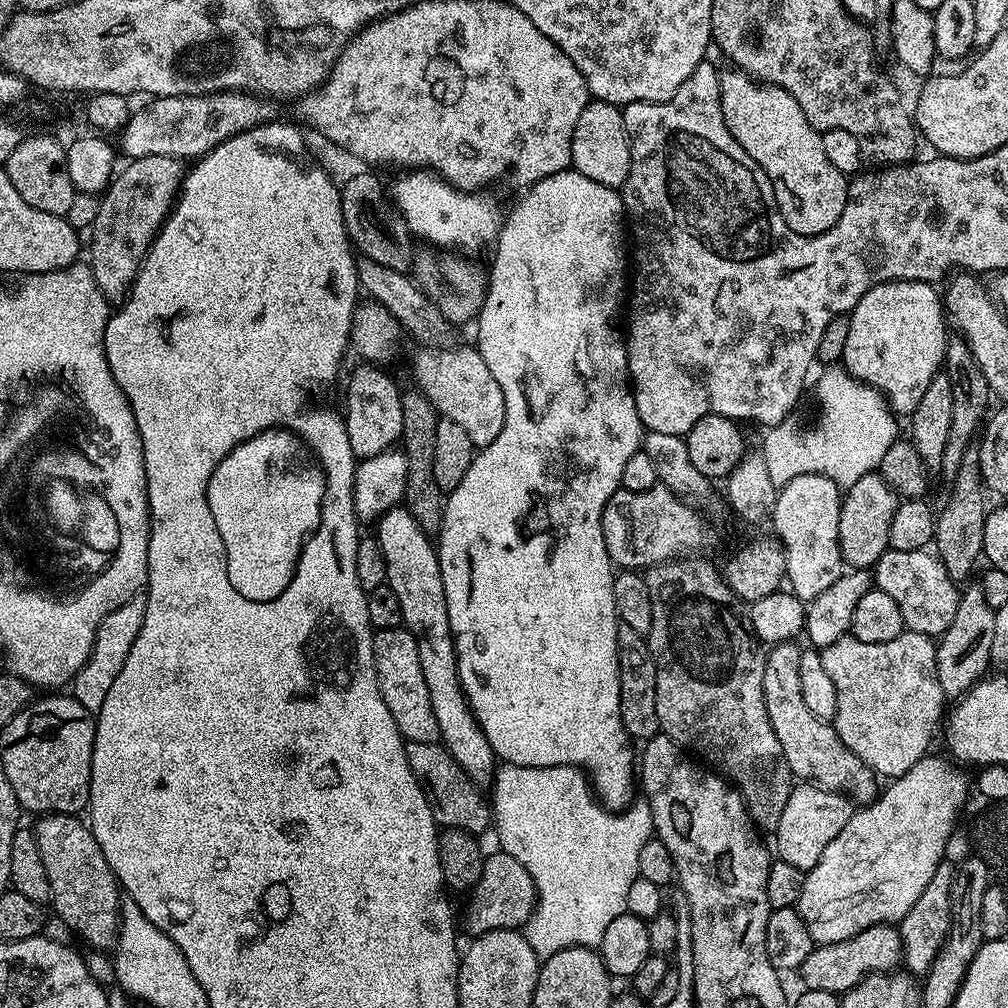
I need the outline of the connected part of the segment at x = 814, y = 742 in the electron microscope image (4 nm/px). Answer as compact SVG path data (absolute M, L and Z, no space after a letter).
M789 642L771 645L766 652L762 674L766 714L770 714L770 726L774 726L778 742L782 742L782 754L786 754L786 762L797 781L822 790L840 792L856 806L870 804L878 795L876 773L844 745L831 723L814 718L814 714L810 714L810 709L806 707L798 675L802 651L798 644Z

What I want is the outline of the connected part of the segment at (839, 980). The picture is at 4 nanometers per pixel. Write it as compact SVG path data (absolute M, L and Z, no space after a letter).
M891 924L870 926L842 942L833 944L816 944L810 954L806 954L806 962L798 970L798 977L807 990L826 990L843 994L849 992L858 982L867 976L888 974L901 967L904 958L904 947L899 927Z

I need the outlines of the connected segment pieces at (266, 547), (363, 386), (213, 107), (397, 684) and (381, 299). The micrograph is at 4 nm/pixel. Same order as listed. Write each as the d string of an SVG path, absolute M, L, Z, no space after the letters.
M270 428L244 440L212 471L207 484L207 505L226 550L230 584L250 601L273 601L292 581L304 541L320 524L324 501L324 474L316 466L302 466L303 441L291 429Z
M360 362L357 365L357 368L352 372L352 377L348 380L348 412L345 411L343 417L346 434L350 434L350 450L354 450L354 454L360 460L365 460L366 458L374 458L374 454L389 451L395 445L392 443L395 440L397 443L403 437L404 423L402 422L402 402L400 401L402 388L380 369L383 367L372 362Z
M215 92L210 96L158 96L147 101L149 104L145 108L137 107L133 111L132 116L128 120L126 126L121 129L118 139L120 139L119 147L121 151L125 152L125 157L129 159L137 160L138 158L146 158L147 156L175 156L177 158L199 158L205 156L211 148L218 146L222 142L226 142L230 137L242 134L246 130L251 128L257 128L260 124L267 124L273 119L272 107L274 107L273 101L268 98L261 98L256 94L249 94L247 92Z
M403 626L381 628L373 635L372 649L380 693L401 736L405 741L437 743L440 740L438 718L434 718L434 706L430 706L430 690L426 690L426 682L422 678L422 662L418 662L416 636Z
M359 257L356 263L356 273L359 275L361 289L375 303L386 306L387 310L399 321L405 333L410 332L421 345L427 347L443 347L454 331L451 321L441 313L439 305L431 300L409 279L407 273L387 270L372 259Z

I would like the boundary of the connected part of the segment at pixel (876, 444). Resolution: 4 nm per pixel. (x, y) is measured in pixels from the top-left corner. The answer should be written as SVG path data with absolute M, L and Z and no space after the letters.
M840 366L829 367L821 374L820 381L816 384L816 404L820 407L820 417L817 418L816 425L806 429L804 433L800 433L792 422L773 424L765 431L768 433L764 436L762 455L766 462L767 473L770 474L771 481L778 486L788 484L802 474L820 474L846 490L851 484L858 482L858 478L879 469L886 450L890 450L890 446L898 438L897 417L893 415L884 397L876 389L861 384Z

